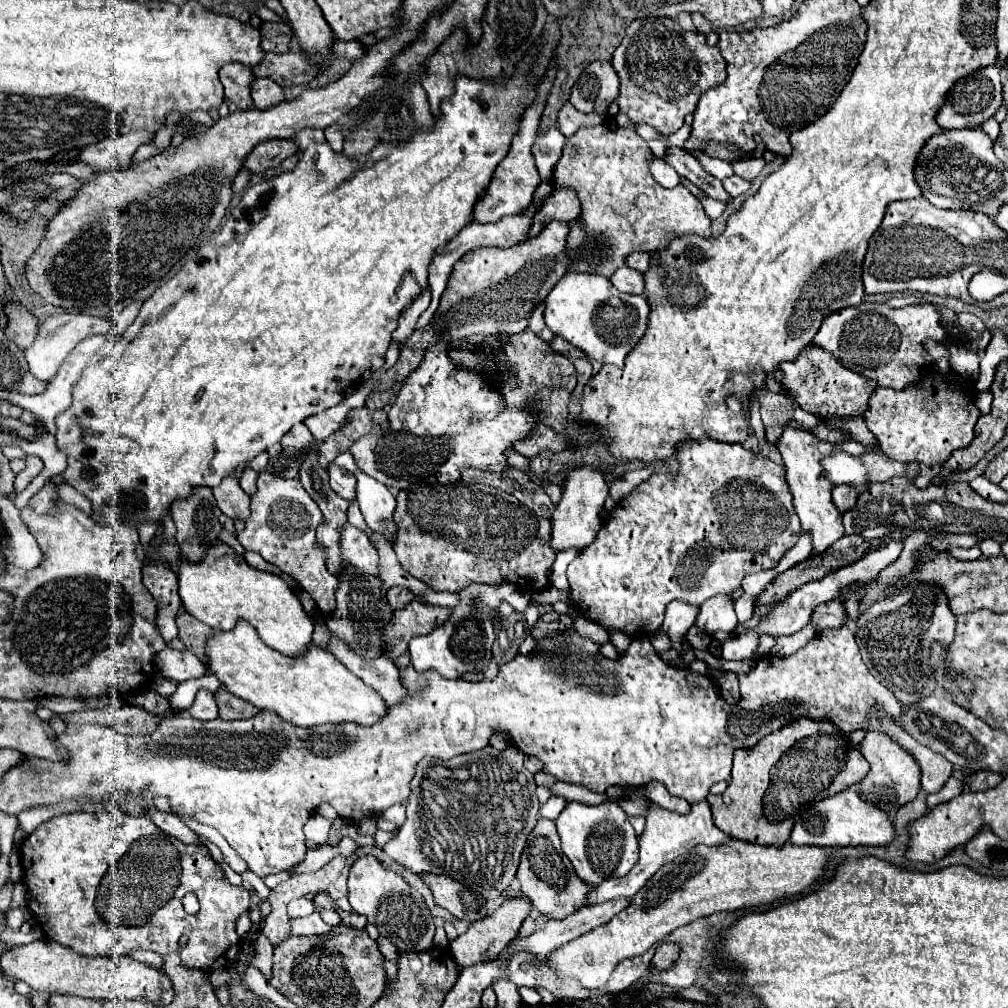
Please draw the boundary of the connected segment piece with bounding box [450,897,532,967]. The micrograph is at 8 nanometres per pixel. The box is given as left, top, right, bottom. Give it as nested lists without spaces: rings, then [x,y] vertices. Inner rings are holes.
[[[520,897],[516,901],[504,901],[492,915],[488,915],[482,921],[476,921],[468,927],[466,933],[458,935],[454,941],[450,941],[450,951],[456,957],[458,965],[462,967],[470,967],[476,963],[484,963],[484,961],[492,961],[498,953],[502,953],[508,943],[518,935],[518,929],[524,921],[524,917],[532,911],[532,905],[528,905],[526,897]]]

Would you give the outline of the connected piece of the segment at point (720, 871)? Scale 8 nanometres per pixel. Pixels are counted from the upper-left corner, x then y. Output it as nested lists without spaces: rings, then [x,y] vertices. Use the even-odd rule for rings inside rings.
[[[732,839],[718,847],[698,845],[696,849],[690,849],[688,853],[684,853],[684,857],[678,857],[676,861],[664,865],[664,869],[658,869],[656,877],[652,877],[652,881],[648,881],[648,885],[644,885],[644,889],[640,889],[636,897],[632,897],[628,909],[620,911],[612,921],[580,935],[576,941],[570,941],[562,945],[558,951],[550,953],[550,965],[554,971],[562,971],[564,977],[578,979],[588,989],[598,989],[608,981],[612,969],[616,967],[616,961],[646,953],[656,941],[662,941],[668,933],[672,933],[674,929],[690,921],[708,917],[712,913],[768,905],[768,903],[802,893],[824,873],[828,855],[830,855],[830,849],[812,847],[812,845],[796,847],[792,843],[786,843],[784,847],[764,847],[764,845],[754,845],[754,843]]]

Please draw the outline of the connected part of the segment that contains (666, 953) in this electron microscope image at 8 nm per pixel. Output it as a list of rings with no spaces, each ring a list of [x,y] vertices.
[[[660,943],[658,949],[656,949],[656,955],[654,955],[656,969],[668,969],[668,965],[672,965],[672,961],[676,961],[678,953],[680,953],[678,945],[674,945],[674,943]]]

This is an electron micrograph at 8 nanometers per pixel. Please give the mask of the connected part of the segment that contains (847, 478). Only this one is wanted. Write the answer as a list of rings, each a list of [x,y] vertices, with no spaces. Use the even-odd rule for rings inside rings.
[[[836,449],[828,457],[822,459],[822,475],[832,485],[854,487],[858,495],[866,493],[870,485],[870,475],[860,455],[850,455],[842,449]]]

